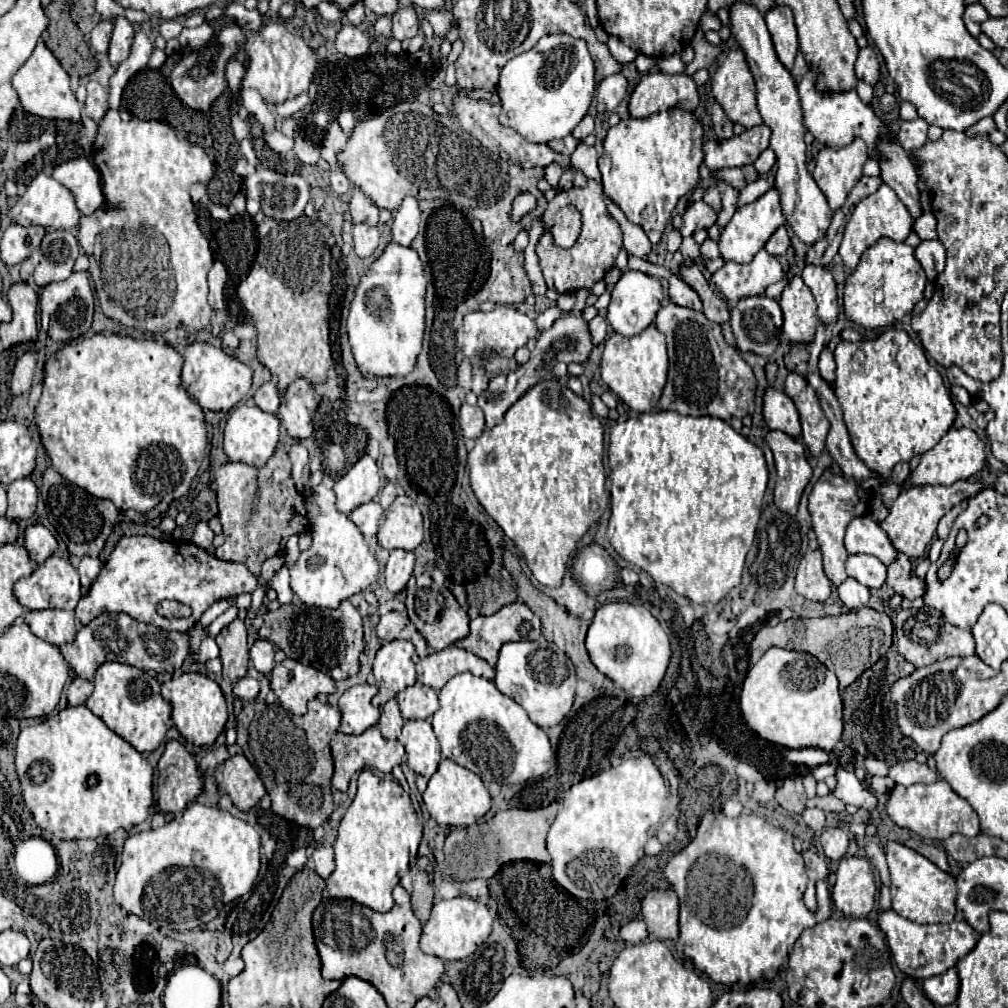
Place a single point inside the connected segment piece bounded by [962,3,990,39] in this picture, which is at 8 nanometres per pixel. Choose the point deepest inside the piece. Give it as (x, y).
(974, 15)

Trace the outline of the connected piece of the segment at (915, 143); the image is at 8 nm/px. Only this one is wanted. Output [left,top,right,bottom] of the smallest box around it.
[896,117,928,151]

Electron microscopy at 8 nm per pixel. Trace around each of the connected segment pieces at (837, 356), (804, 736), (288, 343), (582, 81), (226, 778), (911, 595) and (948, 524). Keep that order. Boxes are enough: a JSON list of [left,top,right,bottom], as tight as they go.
[[834,329,956,477],[740,647,842,751],[238,211,332,395],[498,35,594,143],[214,755,266,811],[886,553,925,599],[936,501,966,539]]

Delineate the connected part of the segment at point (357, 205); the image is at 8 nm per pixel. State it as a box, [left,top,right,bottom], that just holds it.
[350,187,378,225]

